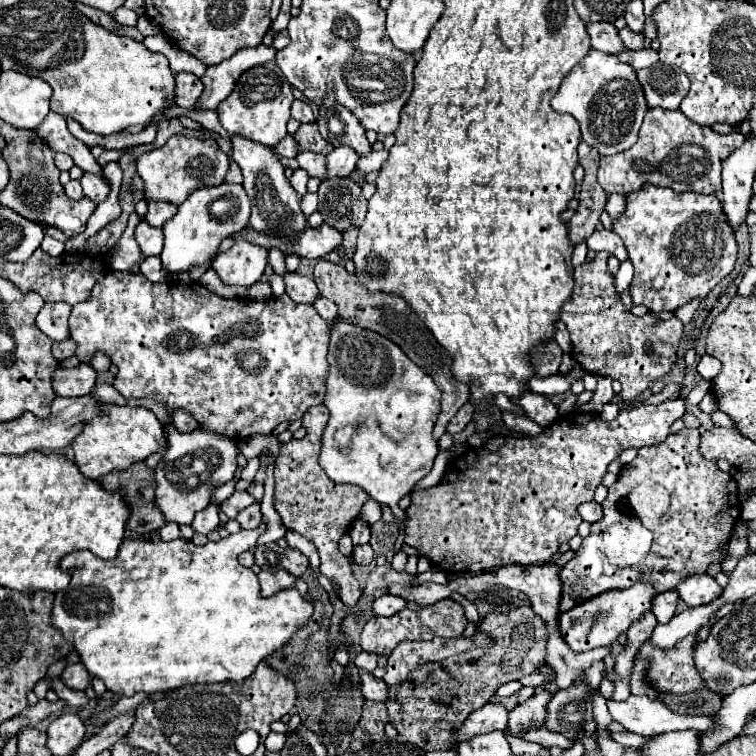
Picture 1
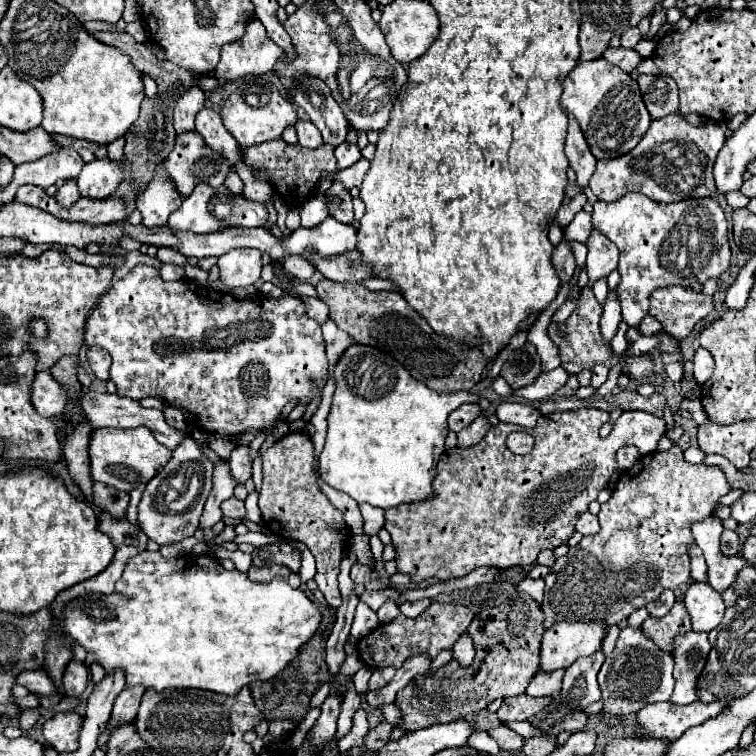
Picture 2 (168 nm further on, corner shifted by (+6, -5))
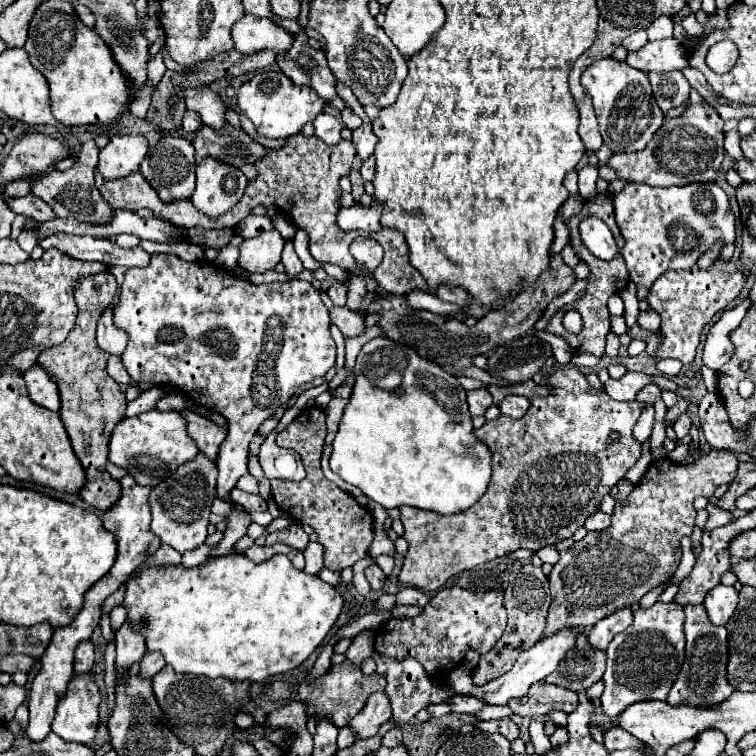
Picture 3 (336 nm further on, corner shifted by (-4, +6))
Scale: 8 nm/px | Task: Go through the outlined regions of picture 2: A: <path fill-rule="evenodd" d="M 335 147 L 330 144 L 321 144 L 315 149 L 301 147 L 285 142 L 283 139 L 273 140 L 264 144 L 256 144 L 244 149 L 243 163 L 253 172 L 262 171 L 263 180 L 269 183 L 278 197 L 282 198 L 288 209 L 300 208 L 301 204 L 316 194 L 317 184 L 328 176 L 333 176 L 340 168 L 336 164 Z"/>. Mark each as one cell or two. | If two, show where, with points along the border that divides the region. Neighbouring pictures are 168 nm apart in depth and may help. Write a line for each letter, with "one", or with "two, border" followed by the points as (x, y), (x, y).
A: one

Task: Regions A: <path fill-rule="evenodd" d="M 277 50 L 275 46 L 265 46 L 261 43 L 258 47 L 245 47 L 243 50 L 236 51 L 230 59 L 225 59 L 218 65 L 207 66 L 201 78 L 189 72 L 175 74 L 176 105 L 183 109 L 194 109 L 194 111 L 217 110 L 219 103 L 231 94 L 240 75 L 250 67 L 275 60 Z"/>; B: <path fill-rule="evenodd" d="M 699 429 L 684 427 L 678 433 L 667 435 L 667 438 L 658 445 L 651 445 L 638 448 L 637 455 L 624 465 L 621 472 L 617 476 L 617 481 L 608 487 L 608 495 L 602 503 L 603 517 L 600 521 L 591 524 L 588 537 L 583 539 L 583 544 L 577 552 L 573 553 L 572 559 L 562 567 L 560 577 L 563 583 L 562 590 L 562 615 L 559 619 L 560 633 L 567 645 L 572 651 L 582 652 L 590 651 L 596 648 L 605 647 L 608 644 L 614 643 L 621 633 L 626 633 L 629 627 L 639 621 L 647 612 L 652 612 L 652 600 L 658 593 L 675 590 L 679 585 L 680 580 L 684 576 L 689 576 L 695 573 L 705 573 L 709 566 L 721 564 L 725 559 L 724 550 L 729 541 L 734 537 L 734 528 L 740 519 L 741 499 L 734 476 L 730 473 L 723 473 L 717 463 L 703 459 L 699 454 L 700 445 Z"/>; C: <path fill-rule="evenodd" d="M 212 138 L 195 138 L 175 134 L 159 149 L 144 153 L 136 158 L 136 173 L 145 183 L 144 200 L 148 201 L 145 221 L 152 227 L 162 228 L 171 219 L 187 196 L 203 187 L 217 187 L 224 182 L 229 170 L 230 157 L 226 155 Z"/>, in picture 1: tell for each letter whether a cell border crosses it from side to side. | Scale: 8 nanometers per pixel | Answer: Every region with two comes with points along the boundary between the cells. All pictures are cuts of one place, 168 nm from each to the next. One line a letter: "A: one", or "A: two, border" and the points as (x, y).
A: two, border (200, 78), (199, 80), (203, 88), (195, 101), (194, 108)
B: two, border (656, 593), (648, 580), (639, 579), (627, 587), (612, 587), (600, 591), (562, 612)
C: two, border (148, 202), (163, 200), (172, 202), (177, 206)

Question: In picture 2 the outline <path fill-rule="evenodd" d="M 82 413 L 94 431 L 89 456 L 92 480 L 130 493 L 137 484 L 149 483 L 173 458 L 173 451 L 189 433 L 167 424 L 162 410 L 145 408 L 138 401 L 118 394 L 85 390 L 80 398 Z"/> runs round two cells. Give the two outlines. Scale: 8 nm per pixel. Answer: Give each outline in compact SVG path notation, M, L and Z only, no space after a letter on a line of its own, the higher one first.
M85 390L80 398L82 413L85 414L88 424L92 424L93 428L133 428L137 426L146 426L154 437L163 446L169 450L175 451L175 448L182 444L182 441L189 433L182 432L181 429L173 428L167 424L162 410L145 408L138 404L138 401L131 400L118 394L98 393Z
M146 426L96 428L89 444L92 480L130 493L137 484L149 483L173 458L173 451L161 444Z

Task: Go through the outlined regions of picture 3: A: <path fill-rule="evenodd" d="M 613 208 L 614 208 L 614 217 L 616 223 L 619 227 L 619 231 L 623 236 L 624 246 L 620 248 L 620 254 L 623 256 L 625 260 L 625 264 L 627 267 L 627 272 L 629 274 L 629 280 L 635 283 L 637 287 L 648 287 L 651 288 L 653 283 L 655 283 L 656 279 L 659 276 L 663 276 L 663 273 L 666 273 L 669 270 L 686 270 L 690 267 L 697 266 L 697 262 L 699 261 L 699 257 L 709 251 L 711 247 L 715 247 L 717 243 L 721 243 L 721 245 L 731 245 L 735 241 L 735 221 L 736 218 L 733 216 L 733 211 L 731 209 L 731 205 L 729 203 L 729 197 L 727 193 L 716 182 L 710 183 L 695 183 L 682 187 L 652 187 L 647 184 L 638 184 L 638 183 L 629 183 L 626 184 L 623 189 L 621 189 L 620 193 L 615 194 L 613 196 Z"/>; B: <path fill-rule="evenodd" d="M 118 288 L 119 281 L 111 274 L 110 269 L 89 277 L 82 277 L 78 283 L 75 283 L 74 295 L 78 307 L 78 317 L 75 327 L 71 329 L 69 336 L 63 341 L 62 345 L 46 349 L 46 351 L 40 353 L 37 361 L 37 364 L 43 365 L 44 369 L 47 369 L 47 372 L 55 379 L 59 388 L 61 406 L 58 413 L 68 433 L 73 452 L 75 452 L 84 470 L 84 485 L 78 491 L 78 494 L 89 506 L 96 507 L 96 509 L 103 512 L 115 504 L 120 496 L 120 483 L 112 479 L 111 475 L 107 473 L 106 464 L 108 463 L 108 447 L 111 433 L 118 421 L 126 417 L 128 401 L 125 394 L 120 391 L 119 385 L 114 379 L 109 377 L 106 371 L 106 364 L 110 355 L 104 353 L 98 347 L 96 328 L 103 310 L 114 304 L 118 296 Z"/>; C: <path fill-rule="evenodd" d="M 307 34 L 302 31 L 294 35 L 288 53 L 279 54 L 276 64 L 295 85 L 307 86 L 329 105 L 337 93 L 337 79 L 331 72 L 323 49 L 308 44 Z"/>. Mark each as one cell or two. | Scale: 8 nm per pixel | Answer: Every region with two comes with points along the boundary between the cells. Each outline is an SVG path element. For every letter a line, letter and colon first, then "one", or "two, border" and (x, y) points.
A: one
B: one
C: one

